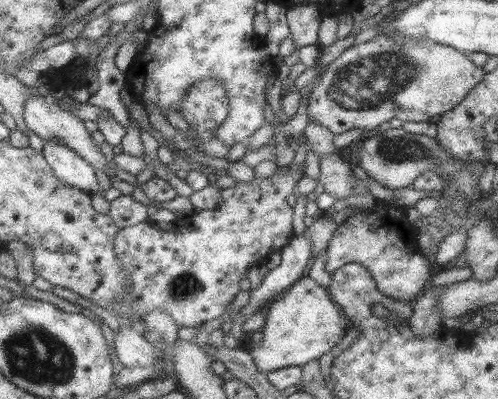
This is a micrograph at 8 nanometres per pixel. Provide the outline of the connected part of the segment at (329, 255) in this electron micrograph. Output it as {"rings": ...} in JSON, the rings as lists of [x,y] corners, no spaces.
{"rings":[[[375,199],[370,207],[347,206],[347,214],[326,247],[325,270],[332,274],[346,263],[361,264],[371,274],[377,291],[385,297],[410,300],[426,288],[430,268],[416,243],[408,205]]]}

